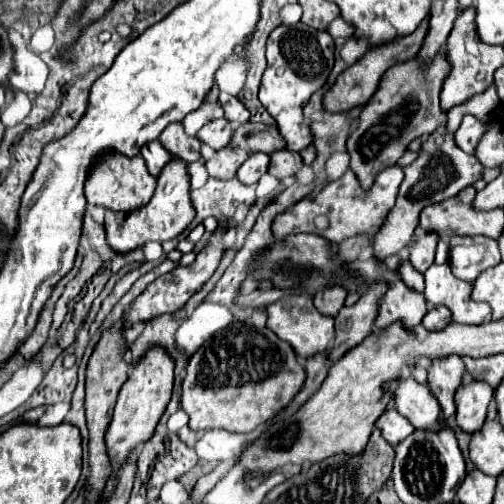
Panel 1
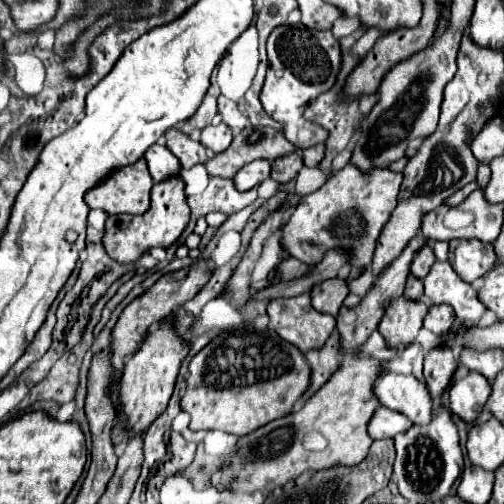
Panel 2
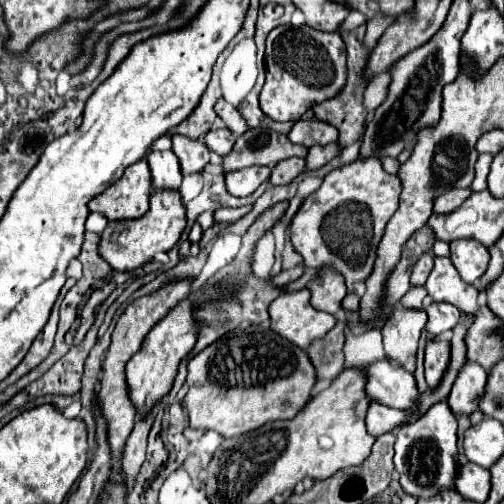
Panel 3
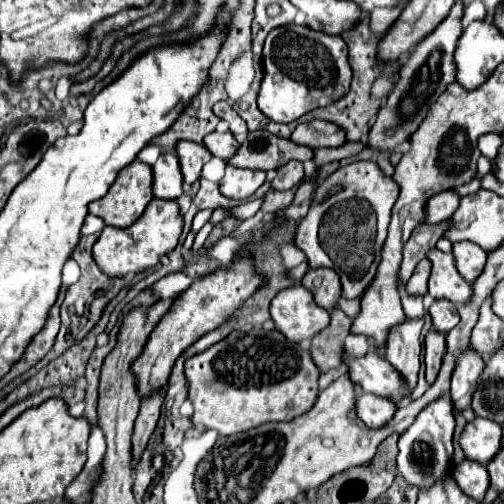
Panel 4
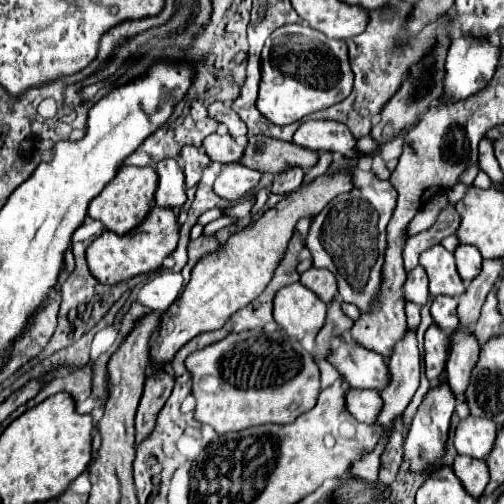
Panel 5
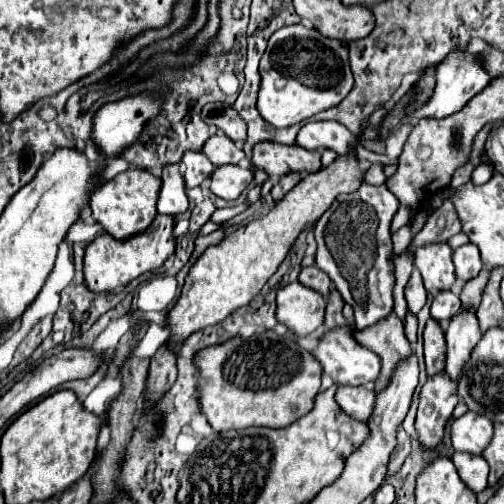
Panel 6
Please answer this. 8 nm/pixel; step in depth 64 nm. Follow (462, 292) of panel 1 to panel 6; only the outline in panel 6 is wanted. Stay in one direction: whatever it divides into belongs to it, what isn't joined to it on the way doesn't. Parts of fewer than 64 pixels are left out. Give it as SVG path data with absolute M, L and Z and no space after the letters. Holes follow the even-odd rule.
M428 244L416 250L414 266L424 278L424 286L430 294L442 292L444 288L452 290L456 284L452 250L448 244Z

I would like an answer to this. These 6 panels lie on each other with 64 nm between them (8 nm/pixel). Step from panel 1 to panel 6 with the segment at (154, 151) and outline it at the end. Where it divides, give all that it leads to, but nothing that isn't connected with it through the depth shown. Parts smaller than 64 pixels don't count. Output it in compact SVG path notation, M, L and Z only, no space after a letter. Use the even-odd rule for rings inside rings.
M166 164L162 168L162 188L158 194L158 212L160 214L182 214L188 208L188 196L184 188L184 178L178 170L178 164Z

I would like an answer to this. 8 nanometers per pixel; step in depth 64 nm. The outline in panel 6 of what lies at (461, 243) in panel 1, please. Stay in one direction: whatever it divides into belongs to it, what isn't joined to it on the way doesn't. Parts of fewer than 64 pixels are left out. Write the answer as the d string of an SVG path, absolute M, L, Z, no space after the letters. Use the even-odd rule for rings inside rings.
M464 244L464 246L456 248L452 260L454 260L454 266L456 266L456 276L464 282L476 278L482 270L480 252L474 244Z

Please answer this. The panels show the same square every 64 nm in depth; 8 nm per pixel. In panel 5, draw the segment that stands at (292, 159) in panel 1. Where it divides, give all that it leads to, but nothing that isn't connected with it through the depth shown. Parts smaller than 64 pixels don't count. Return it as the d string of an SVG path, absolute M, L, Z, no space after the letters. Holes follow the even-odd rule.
M288 168L284 174L276 174L274 176L274 184L272 184L272 192L274 194L290 194L290 192L296 192L296 188L300 188L302 184L302 178L304 178L304 172L302 168Z

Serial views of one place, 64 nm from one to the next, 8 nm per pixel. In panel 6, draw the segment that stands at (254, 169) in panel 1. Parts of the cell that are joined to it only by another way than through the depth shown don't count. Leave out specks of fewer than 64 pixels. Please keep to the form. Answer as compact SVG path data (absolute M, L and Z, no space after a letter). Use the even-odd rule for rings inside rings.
M218 166L212 172L212 192L224 200L236 200L254 180L254 172L246 166Z

